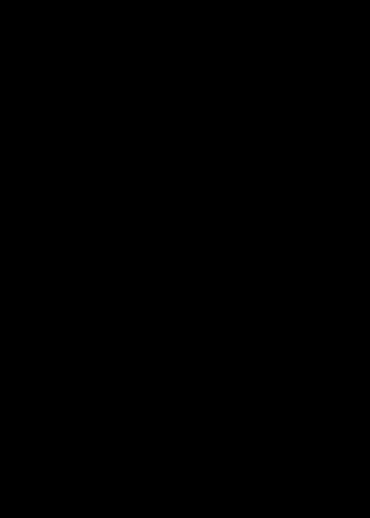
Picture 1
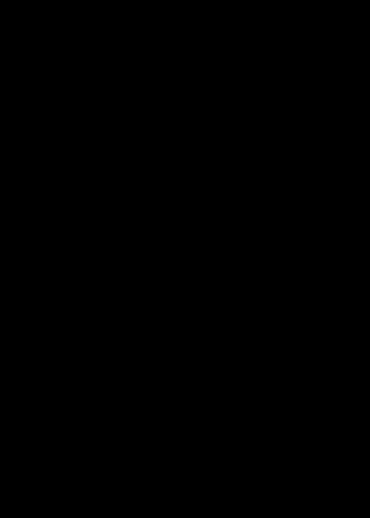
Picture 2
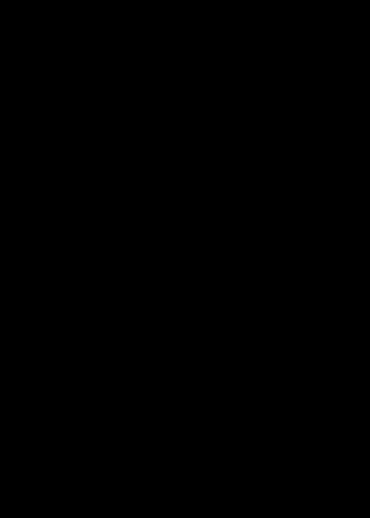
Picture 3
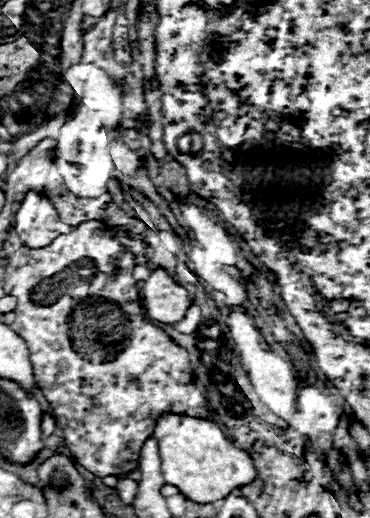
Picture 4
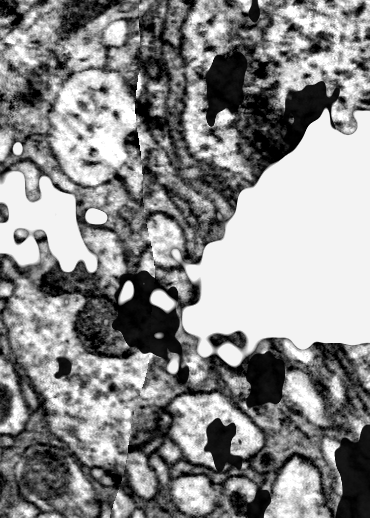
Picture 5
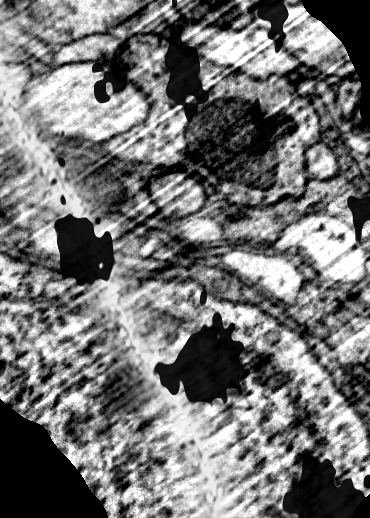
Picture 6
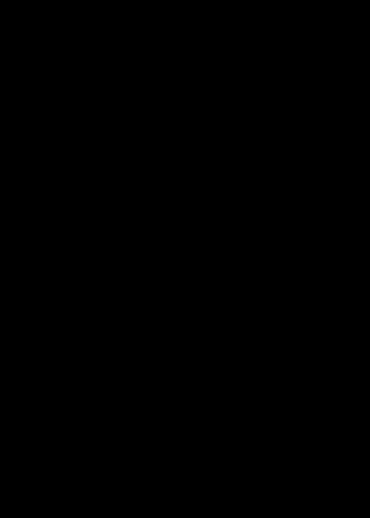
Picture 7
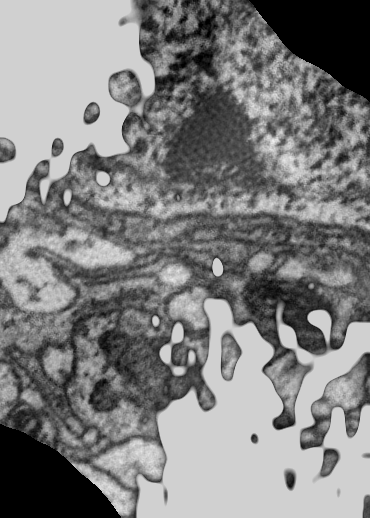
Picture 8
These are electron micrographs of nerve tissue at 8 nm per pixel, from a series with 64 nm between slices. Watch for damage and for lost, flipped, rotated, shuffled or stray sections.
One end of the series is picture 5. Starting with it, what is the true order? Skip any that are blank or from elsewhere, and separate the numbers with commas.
5, 4, 8, 6

